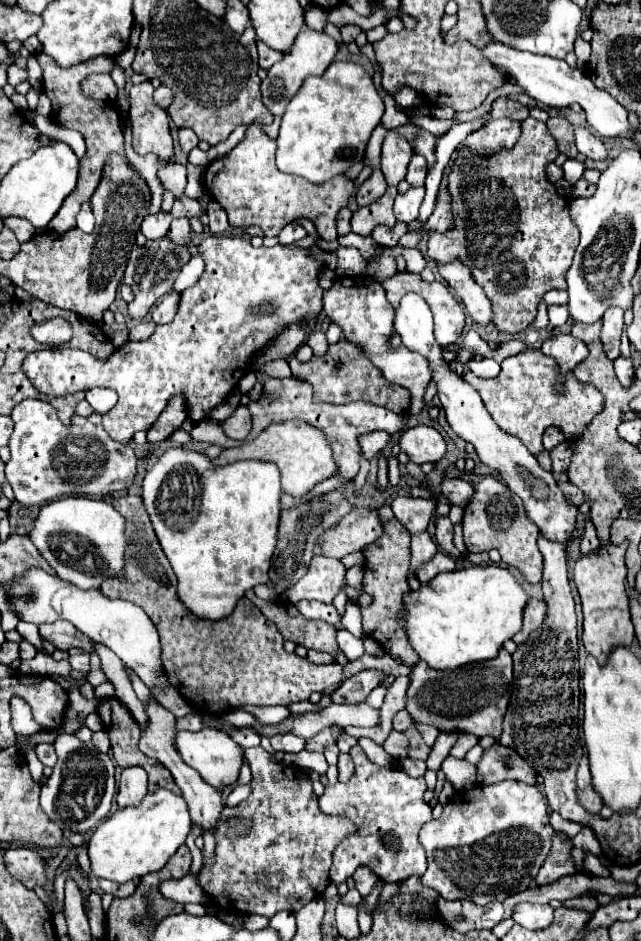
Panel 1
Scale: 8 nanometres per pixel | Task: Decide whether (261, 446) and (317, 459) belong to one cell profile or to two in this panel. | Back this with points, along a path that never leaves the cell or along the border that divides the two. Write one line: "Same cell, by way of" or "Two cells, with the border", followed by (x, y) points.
Same cell, by way of (290, 454)

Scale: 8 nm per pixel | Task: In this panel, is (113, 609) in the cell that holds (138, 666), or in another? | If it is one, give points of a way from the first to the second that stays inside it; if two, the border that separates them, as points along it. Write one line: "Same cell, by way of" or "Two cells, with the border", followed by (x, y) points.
Same cell, by way of (132, 655)

